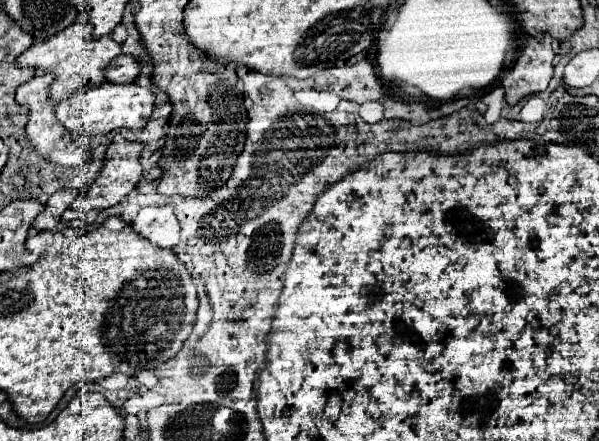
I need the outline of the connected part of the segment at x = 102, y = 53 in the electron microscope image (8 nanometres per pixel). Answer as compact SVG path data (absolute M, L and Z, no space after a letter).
M74 22L70 28L64 28L62 32L58 32L58 36L50 36L44 42L32 44L20 58L18 58L18 66L32 66L36 70L46 70L56 74L56 80L50 88L50 98L54 102L60 102L68 96L72 96L78 88L82 86L98 86L102 84L104 78L104 70L106 66L118 58L118 54L122 52L120 44L116 44L112 40L112 34L106 34L104 38L94 40L92 38L92 24L90 22Z

